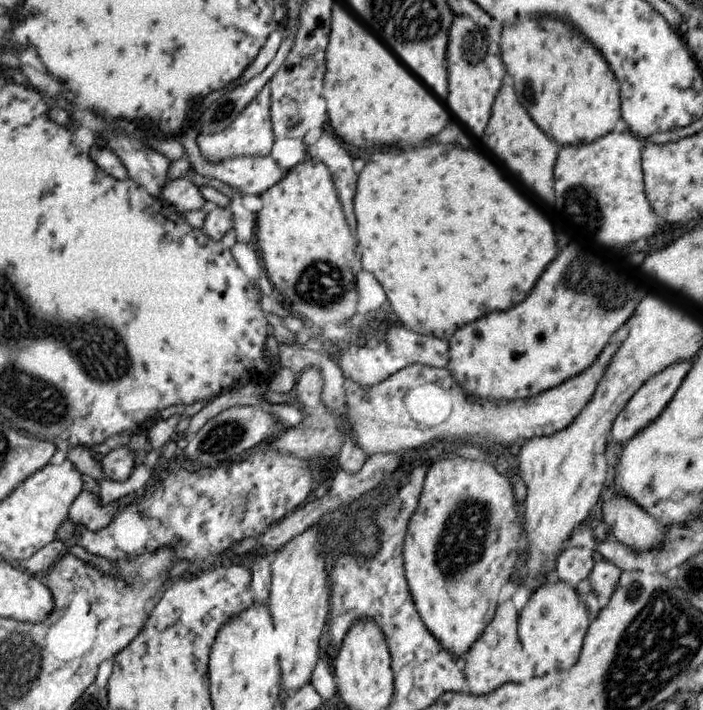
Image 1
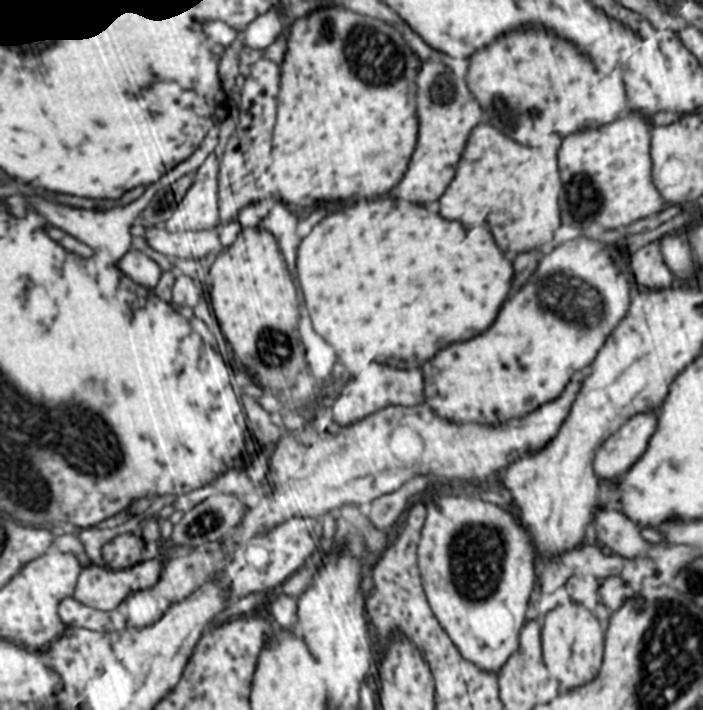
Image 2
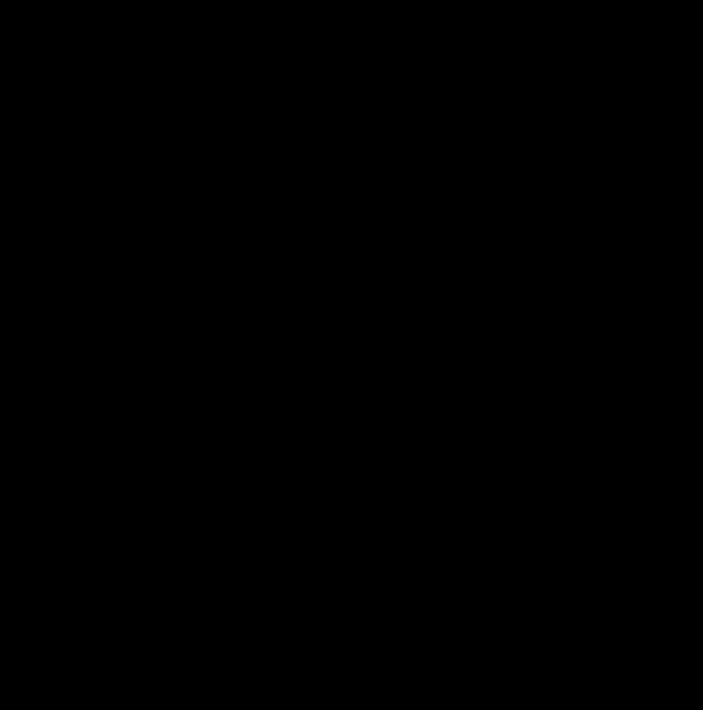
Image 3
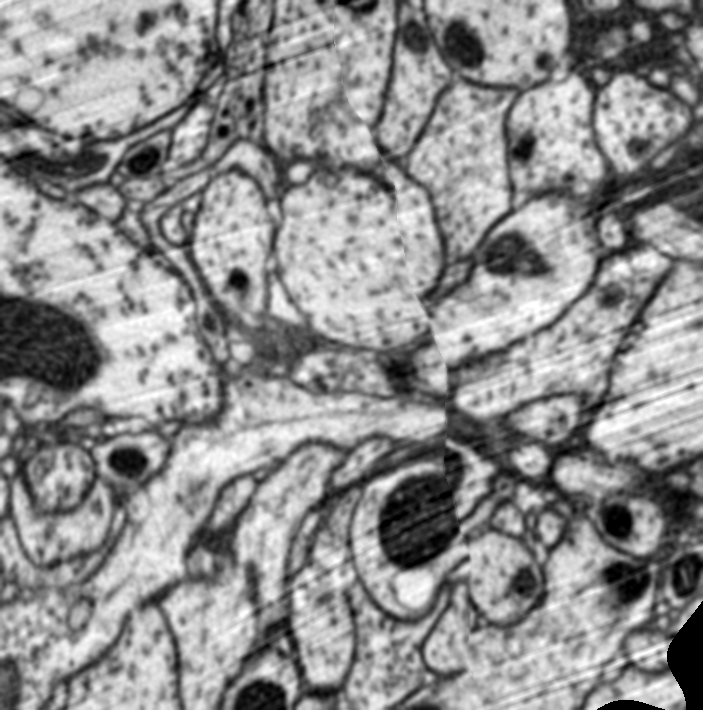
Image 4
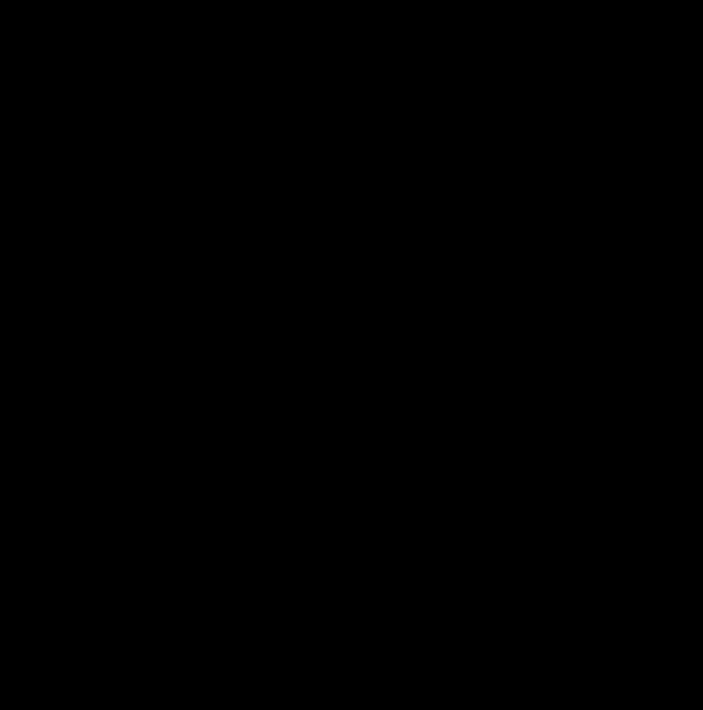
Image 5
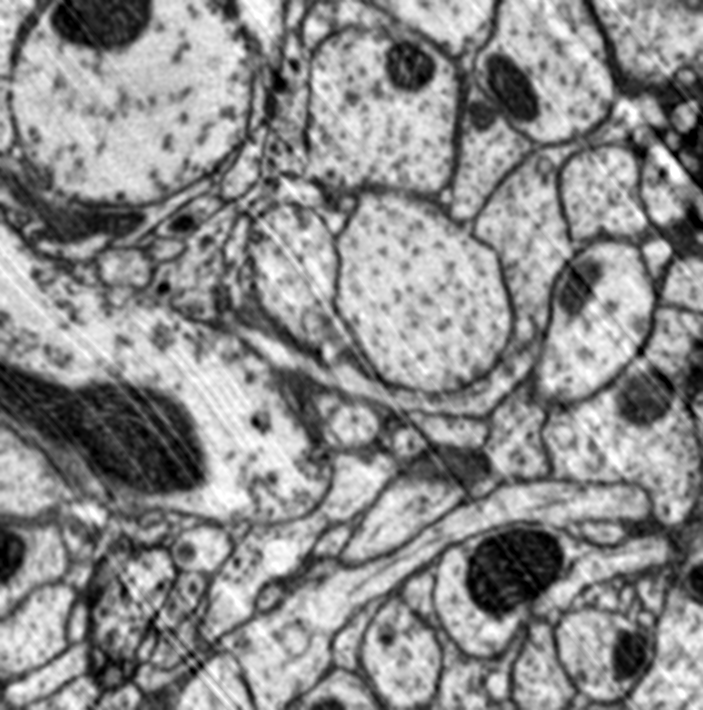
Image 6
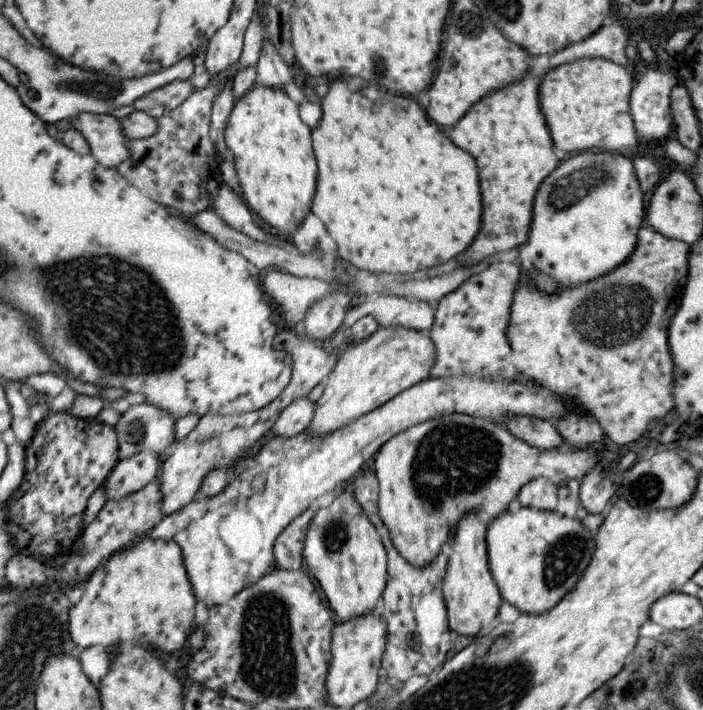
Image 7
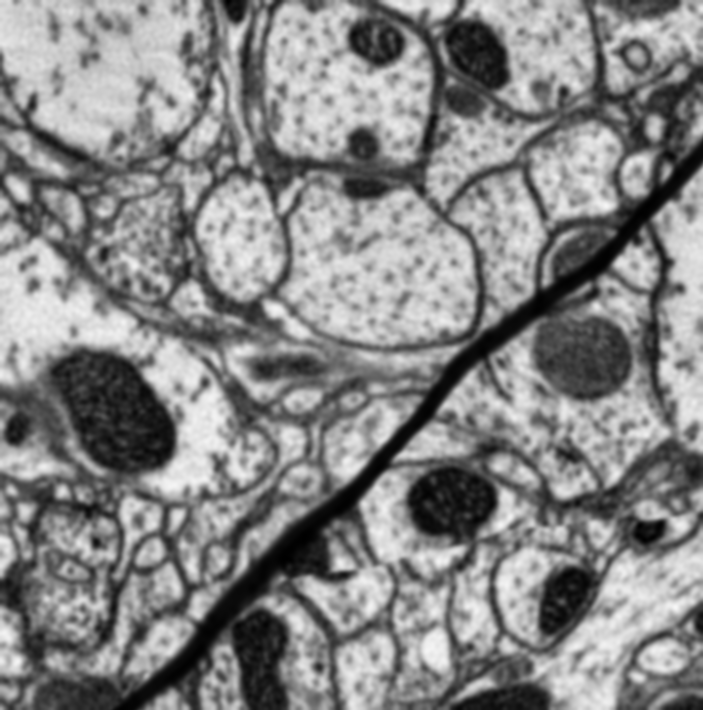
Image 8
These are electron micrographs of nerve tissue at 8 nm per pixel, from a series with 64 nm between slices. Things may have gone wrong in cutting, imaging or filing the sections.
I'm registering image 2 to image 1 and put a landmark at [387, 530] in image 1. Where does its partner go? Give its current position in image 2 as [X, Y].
[406, 570]

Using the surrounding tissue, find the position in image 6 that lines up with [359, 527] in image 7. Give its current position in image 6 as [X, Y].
[417, 623]

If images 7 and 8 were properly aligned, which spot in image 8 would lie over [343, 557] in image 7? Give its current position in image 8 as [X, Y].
[340, 582]

